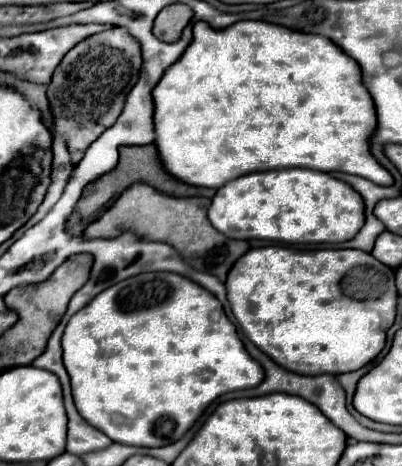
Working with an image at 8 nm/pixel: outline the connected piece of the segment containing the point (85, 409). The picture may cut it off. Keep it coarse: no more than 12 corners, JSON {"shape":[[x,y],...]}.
{"shape":[[173,272],[67,324],[79,414],[167,446],[263,380],[221,302]]}

